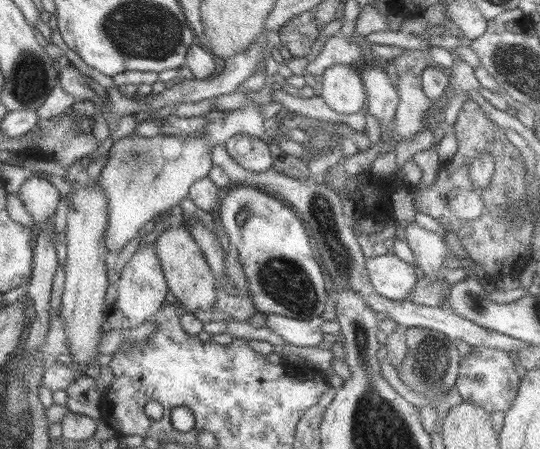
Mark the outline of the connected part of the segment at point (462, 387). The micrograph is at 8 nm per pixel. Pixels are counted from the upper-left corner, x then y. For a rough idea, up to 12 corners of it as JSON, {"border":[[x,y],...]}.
{"border":[[473,346],[455,391],[505,414],[521,378],[509,352]]}

